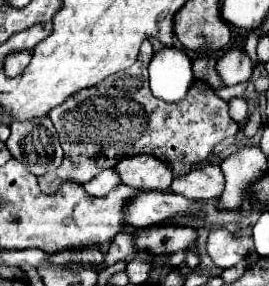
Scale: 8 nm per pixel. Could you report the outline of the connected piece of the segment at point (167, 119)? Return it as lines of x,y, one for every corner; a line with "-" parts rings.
146,40
140,46
138,60
126,72
120,72
120,76
118,74
108,76
104,82
96,84
94,88
86,88
86,90
70,96
66,100
66,104
60,104
58,108
54,108
48,114
58,132
58,138
62,142
64,160
58,170
38,178
40,190
44,194
58,192
58,188
62,186
64,180
70,180
76,184
86,184
98,172
102,172
106,168
114,168
118,160
122,160
126,156
134,156
134,154
154,156
162,162
170,164
174,176
180,176
182,172
188,172
192,168
192,164
206,162
210,158
214,146
220,140
224,140
228,136
236,136
238,124
228,114
228,102
218,98
216,92
208,84
192,84
186,100
180,100
178,104
170,104
170,102
164,102
164,100
158,100
156,96
152,96
150,86
146,84
150,56
154,56
154,50
152,50
152,44

